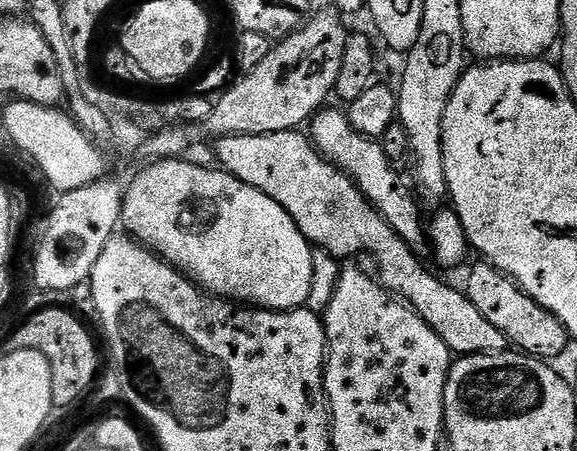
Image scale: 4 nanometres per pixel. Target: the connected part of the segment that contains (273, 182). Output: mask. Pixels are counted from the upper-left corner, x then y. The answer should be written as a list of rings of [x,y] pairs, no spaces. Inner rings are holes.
[[[299,130],[252,136],[233,134],[218,137],[214,144],[218,167],[253,186],[253,190],[261,190],[261,194],[273,198],[273,202],[281,205],[289,218],[297,222],[301,234],[316,249],[336,258],[363,256],[368,252],[375,263],[379,283],[411,305],[456,357],[508,351],[505,334],[473,306],[466,291],[459,289],[458,292],[453,285],[427,272],[420,256],[367,201],[347,173],[321,155],[310,135]]]

